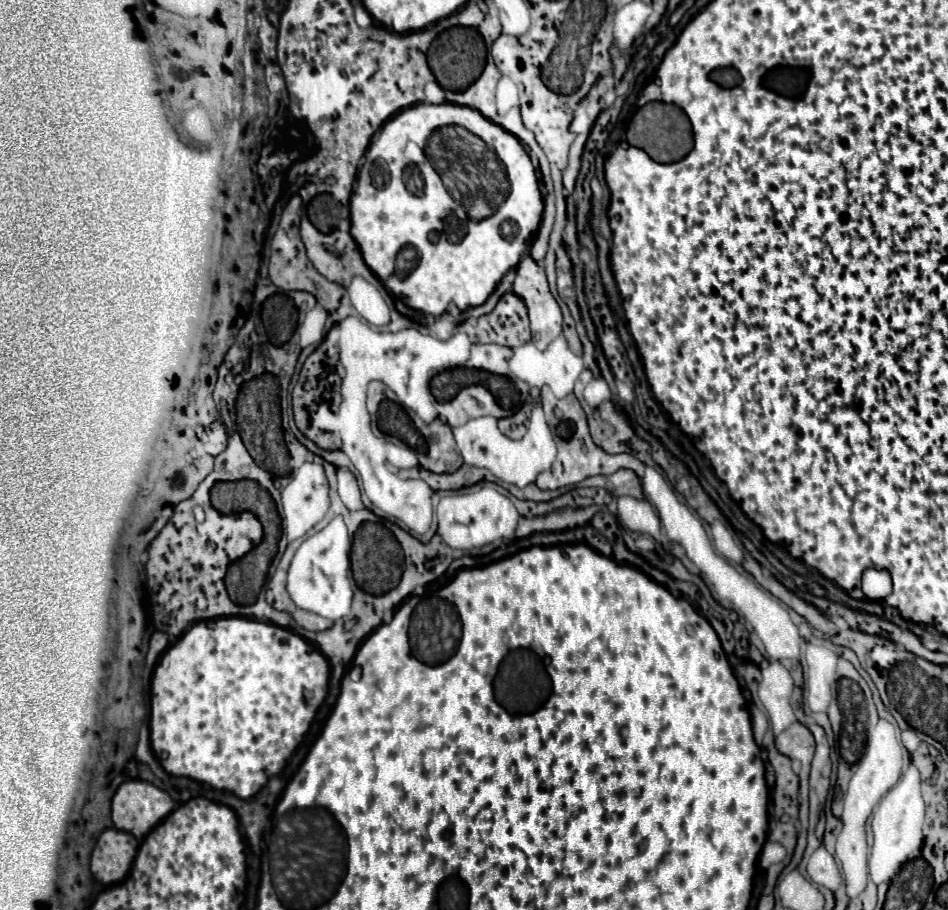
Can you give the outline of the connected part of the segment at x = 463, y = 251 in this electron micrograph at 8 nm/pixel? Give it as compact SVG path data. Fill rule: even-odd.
M418 103L418 105L412 105L412 107L408 107L408 109L404 109L404 111L400 111L398 115L394 115L390 121L386 121L384 123L384 127L376 133L376 137L374 137L374 141L372 141L372 145L368 147L368 151L366 151L366 159L364 159L364 165L360 167L360 171L358 171L358 179L356 179L356 187L354 187L354 193L352 193L352 199L350 199L350 217L352 217L352 237L356 239L356 243L358 243L358 247L362 245L362 257L364 257L364 261L366 261L366 265L372 269L372 273L390 289L390 293L394 293L396 297L402 297L402 301L410 307L410 309L416 309L416 311L422 311L422 313L430 313L430 315L442 315L446 309L448 309L448 305L450 303L454 303L460 311L464 311L464 309L468 309L468 307L476 307L476 305L482 305L486 299L488 299L488 295L496 289L496 285L500 283L500 279L510 271L510 269L514 269L516 265L518 265L518 261L522 259L522 255L526 253L526 249L528 249L528 235L532 237L534 235L534 231L538 229L538 223L540 223L540 217L542 217L542 209L544 209L544 203L542 203L542 193L540 193L540 189L538 189L538 177L536 177L536 171L534 171L534 167L532 167L532 163L530 163L530 157L524 153L524 149L522 149L522 145L520 145L520 141L514 137L514 135L510 135L508 131L504 131L502 127L498 127L498 125L494 125L494 123L490 123L486 117L482 117L478 111L474 111L474 109L470 109L470 107L462 107L462 105L452 105L452 103L442 103L442 105L430 105L430 103ZM408 141L412 141L412 143L416 143L416 145L420 145L422 149L424 149L424 155L426 155L426 159L432 163L432 167L434 167L434 171L440 175L440 179L442 179L442 185L446 187L446 191L450 193L450 197L454 199L454 203L458 203L462 209L464 209L464 219L452 219L450 223L448 223L448 213L450 213L450 209L444 209L444 203L440 203L438 201L438 197L430 197L430 195L434 195L434 193L428 193L428 195L424 195L424 185L426 185L426 169L430 167L430 163L428 165L414 165L410 159L406 159L406 155L404 155L404 151L406 151L406 145L408 145ZM496 193L508 193L506 195L506 199L498 205L496 203ZM466 217L468 217L468 223L472 221L472 233L466 233Z

